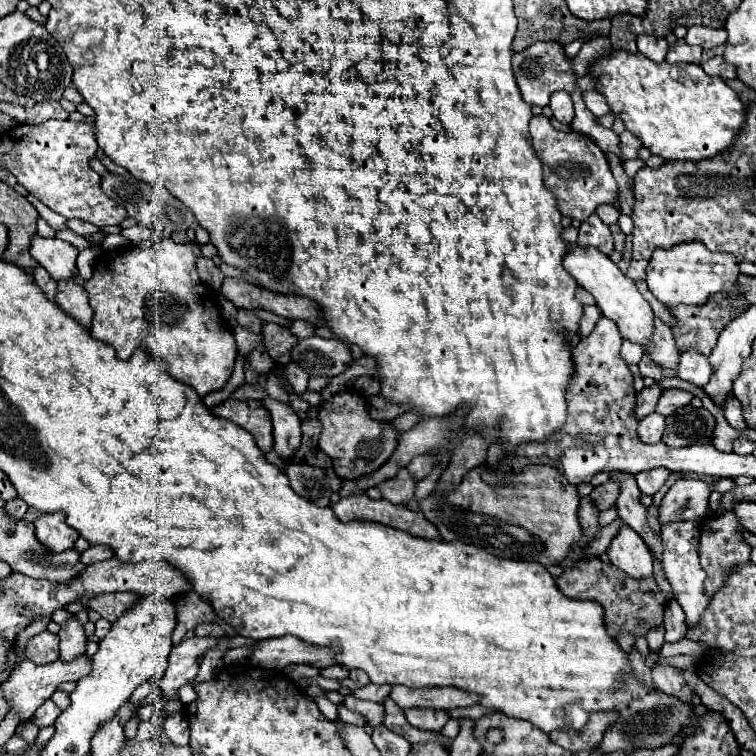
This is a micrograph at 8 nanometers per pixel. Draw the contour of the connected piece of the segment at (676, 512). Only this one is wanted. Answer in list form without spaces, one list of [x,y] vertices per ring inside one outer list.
[[[680,478],[662,498],[658,522],[670,524],[680,520],[702,522],[708,512],[708,484],[694,478]]]

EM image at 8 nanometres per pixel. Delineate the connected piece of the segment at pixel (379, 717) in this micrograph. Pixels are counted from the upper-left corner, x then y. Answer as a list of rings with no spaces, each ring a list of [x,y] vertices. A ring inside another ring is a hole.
[[[347,695],[344,698],[343,705],[349,710],[361,714],[366,718],[368,724],[372,724],[372,728],[376,728],[384,722],[384,706],[378,704],[378,702],[361,700],[353,695]]]

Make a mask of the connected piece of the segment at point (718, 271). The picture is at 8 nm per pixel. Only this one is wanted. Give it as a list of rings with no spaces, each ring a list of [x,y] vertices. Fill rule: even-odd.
[[[682,242],[672,248],[654,250],[646,268],[646,282],[650,292],[666,306],[678,304],[700,306],[708,302],[712,294],[722,290],[726,282],[734,282],[738,274],[740,270],[734,254],[710,252],[706,246],[702,246],[702,242]]]

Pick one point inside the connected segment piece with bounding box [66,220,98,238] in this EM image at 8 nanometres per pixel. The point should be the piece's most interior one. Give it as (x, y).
(83, 228)

